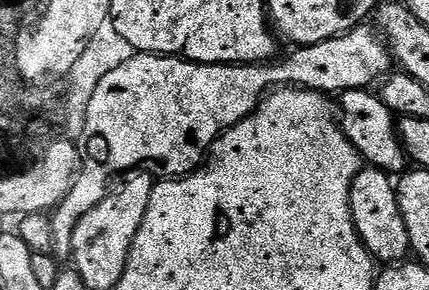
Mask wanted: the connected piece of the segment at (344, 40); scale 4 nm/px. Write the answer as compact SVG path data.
M372 26L352 28L346 34L326 42L297 47L285 60L279 60L262 64L196 64L193 60L175 56L136 54L124 66L106 74L98 82L89 109L86 110L82 139L84 165L81 168L79 165L78 175L73 179L66 198L62 198L50 212L54 229L52 255L57 261L64 262L64 259L67 261L71 257L74 230L78 222L82 222L82 218L86 218L94 206L98 206L107 196L113 195L114 190L119 189L116 187L120 184L119 176L123 172L141 168L144 174L152 178L189 176L204 163L212 143L228 128L233 128L254 112L267 93L285 86L309 88L311 92L325 94L339 94L359 88L368 90L381 78L387 77L394 68L392 53Z

